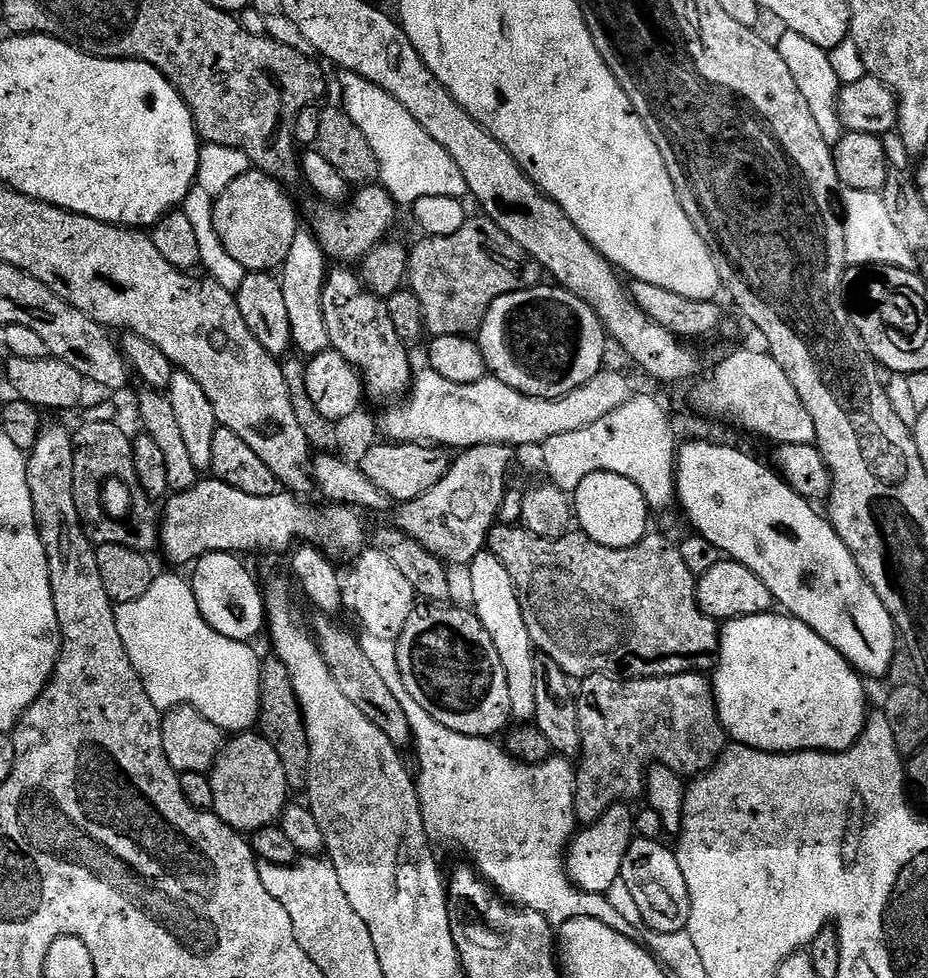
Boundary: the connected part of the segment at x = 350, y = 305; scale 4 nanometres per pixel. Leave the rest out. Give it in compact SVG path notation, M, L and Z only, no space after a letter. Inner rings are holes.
M332 266L327 269L327 280L322 286L322 316L329 334L331 347L358 369L366 389L367 399L387 405L405 395L411 389L414 367L408 357L409 345L398 338L394 321L390 319L387 299L381 298L364 287L363 279L351 272L348 266Z

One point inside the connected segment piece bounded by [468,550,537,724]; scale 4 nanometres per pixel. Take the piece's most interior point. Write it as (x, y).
(496, 603)

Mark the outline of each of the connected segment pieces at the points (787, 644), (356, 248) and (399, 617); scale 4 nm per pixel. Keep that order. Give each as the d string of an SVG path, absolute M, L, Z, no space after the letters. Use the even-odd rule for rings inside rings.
M771 611L764 616L747 616L737 620L729 620L720 629L720 650L718 659L714 664L716 676L713 675L711 681L712 690L716 694L716 709L725 733L735 743L745 744L747 748L757 748L760 752L783 752L787 754L789 752L845 752L850 750L864 732L864 724L870 715L868 692L864 689L865 681L849 660L842 654L838 654L838 650L834 650L834 646L830 646L830 642L826 642L817 632L810 630L810 626L806 626L794 616L776 615L775 611Z
M364 186L357 192L360 193L357 196L355 193L343 206L320 206L322 208L312 216L311 232L329 261L363 261L366 254L370 254L383 240L389 239L391 232L388 231L396 224L398 205L384 187Z
M374 547L355 557L352 573L347 573L344 586L344 603L354 615L360 619L360 624L376 640L399 641L400 635L406 630L406 622L410 614L417 607L418 597L414 586L405 575L390 562L386 554L382 554Z

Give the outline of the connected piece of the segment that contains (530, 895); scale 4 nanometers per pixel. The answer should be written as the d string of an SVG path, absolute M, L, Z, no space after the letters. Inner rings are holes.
M401 687L396 693L398 698L398 706L402 706L402 710L406 710L406 718L410 718L410 730L414 741L414 749L416 748L416 756L420 759L420 773L415 773L416 793L420 799L420 809L422 810L422 822L425 830L428 831L429 837L433 841L445 840L448 844L457 844L466 855L469 856L471 863L477 872L504 897L505 900L513 903L518 908L527 908L529 912L537 912L545 916L554 926L562 925L570 922L571 919L592 918L597 922L602 922L610 929L618 931L623 937L635 941L640 940L640 934L634 930L633 924L625 919L621 912L613 907L613 903L608 901L607 895L603 892L587 892L573 884L568 877L568 869L566 867L566 853L568 845L572 843L573 836L578 831L578 821L576 811L574 810L574 798L576 797L576 768L571 759L555 754L548 757L541 764L525 764L513 758L503 747L496 745L497 741L492 738L483 736L467 736L466 734L458 734L454 730L450 730L446 726L442 726L442 722L438 722L434 718L430 718L430 714L426 714L426 710L422 710L422 706L418 706L418 702L414 702L410 690Z

